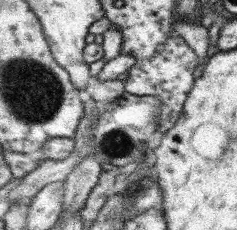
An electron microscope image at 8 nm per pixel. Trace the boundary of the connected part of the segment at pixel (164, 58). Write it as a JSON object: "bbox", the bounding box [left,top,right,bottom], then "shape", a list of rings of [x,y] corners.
{"bbox":[123,36,198,137],"shape":[[[176,36],[168,39],[161,52],[150,59],[138,59],[134,66],[128,69],[128,78],[123,81],[126,92],[136,96],[156,96],[162,102],[162,109],[158,113],[158,137],[170,130],[180,117],[184,101],[196,80],[194,72],[197,66],[198,59],[192,48],[185,44],[182,37]]]}

